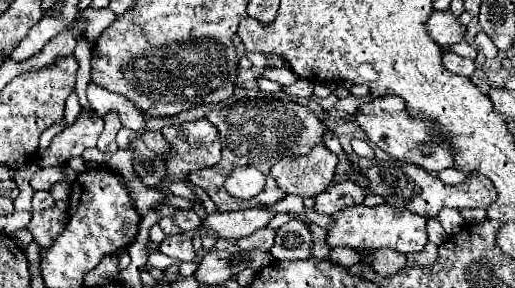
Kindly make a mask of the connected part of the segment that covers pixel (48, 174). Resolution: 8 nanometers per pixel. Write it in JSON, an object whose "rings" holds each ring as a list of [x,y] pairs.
{"rings":[[[57,167],[40,168],[31,179],[31,187],[33,189],[51,189],[51,185],[61,179],[63,177]]]}

